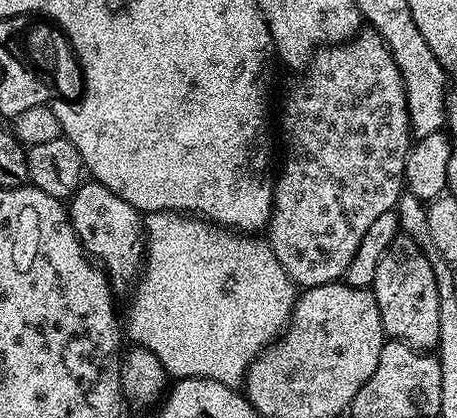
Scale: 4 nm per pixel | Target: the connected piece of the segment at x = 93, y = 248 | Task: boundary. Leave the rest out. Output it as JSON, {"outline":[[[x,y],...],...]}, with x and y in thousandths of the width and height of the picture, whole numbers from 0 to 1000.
{"outline":[[[188,433],[153,469],[149,512],[179,593],[221,632],[247,684],[265,691],[274,677],[291,679],[315,610],[315,533],[304,505],[228,443]]]}

